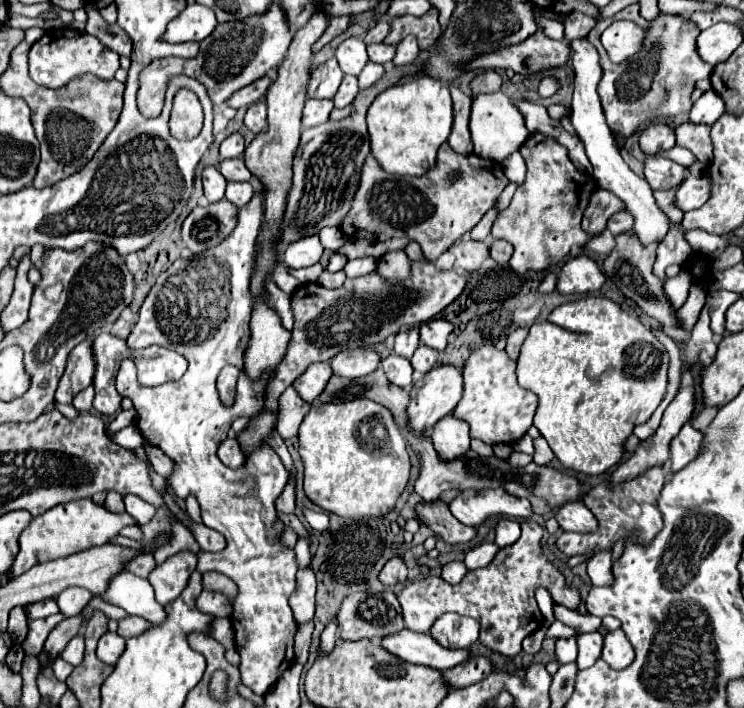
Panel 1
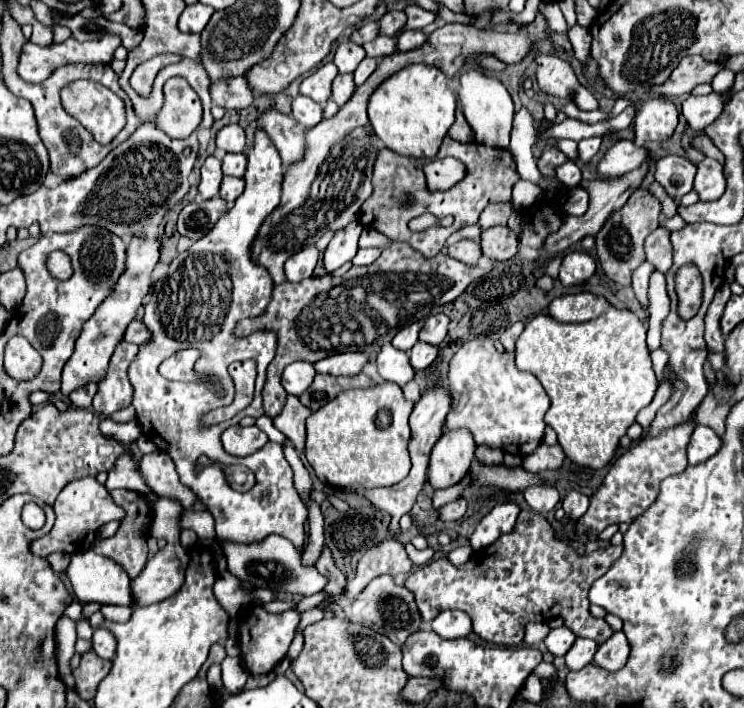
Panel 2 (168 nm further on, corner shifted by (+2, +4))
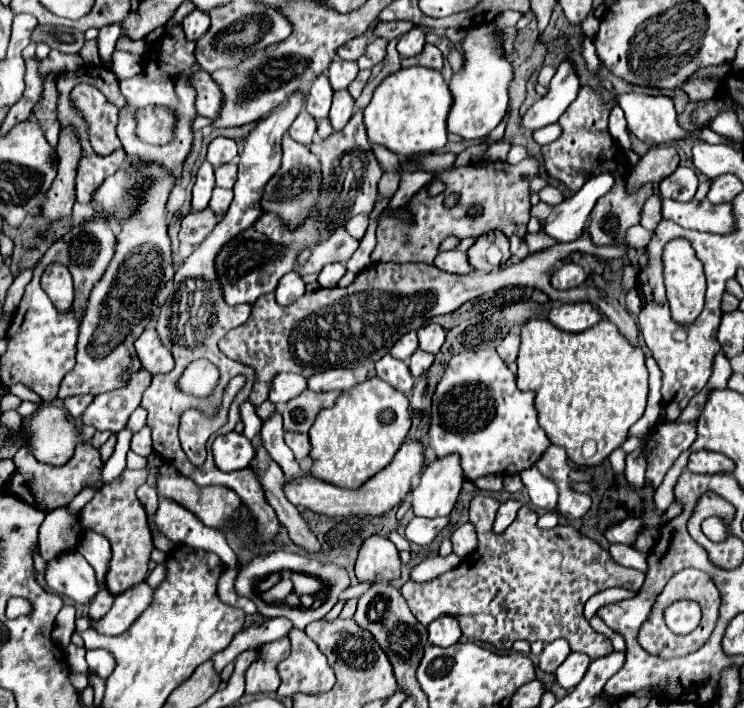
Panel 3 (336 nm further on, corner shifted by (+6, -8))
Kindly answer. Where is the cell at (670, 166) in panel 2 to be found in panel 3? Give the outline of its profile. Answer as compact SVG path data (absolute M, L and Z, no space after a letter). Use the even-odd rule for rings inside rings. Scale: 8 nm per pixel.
M679 166L671 176L667 176L661 184L661 198L671 198L671 200L679 200L679 202L689 202L693 200L695 192L697 192L697 174L691 168Z

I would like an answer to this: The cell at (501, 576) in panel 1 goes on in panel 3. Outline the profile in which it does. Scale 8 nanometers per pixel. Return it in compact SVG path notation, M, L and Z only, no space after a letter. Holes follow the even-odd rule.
M481 494L475 496L469 506L469 520L475 526L475 532L479 538L475 552L469 554L467 558L463 558L457 568L441 574L439 578L435 578L431 582L409 580L403 584L401 594L407 600L413 616L423 626L427 626L429 622L433 622L435 618L439 618L443 614L455 616L463 630L463 636L479 640L479 642L489 642L497 650L509 650L517 638L527 640L527 642L535 642L535 640L553 642L557 638L565 638L571 644L571 650L583 652L583 654L591 656L591 660L611 654L613 652L611 640L605 634L599 634L591 628L589 620L583 616L583 606L593 594L597 594L605 588L619 586L619 588L637 592L643 586L645 574L639 570L623 568L623 566L615 564L607 550L603 550L595 540L583 536L573 526L559 524L553 530L541 530L537 526L537 518L539 518L539 514L533 508L521 506L513 524L503 534L495 534L493 532L495 498L481 496Z

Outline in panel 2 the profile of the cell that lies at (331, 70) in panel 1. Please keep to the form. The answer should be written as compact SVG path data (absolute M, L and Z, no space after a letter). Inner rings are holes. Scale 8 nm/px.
M325 62L321 68L317 68L311 76L307 76L301 82L299 92L313 98L315 102L319 102L323 106L331 96L331 84L337 74L339 74L337 66L333 62Z

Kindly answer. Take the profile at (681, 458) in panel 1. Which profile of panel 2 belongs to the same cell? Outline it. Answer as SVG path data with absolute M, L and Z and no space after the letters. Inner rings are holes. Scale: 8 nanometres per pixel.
M697 426L687 446L689 464L693 466L709 460L719 450L719 446L721 446L721 440L709 426Z

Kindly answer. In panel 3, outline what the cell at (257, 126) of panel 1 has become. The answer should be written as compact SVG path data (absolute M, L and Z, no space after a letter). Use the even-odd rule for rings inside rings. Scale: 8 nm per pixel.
M289 134L283 136L283 164L277 172L277 176L273 176L263 190L263 198L261 198L261 210L263 212L273 212L277 214L283 224L289 230L295 230L303 224L303 220L309 216L309 212L313 210L313 204L317 202L319 194L321 194L321 164L319 158L315 154L311 154L311 150L299 142L295 142Z

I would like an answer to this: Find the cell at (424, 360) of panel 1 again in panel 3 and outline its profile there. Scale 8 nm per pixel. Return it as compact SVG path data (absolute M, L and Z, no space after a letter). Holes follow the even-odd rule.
M415 350L413 356L409 358L409 370L413 376L421 376L423 372L429 370L429 366L433 364L433 354L429 352L423 352L423 350Z

